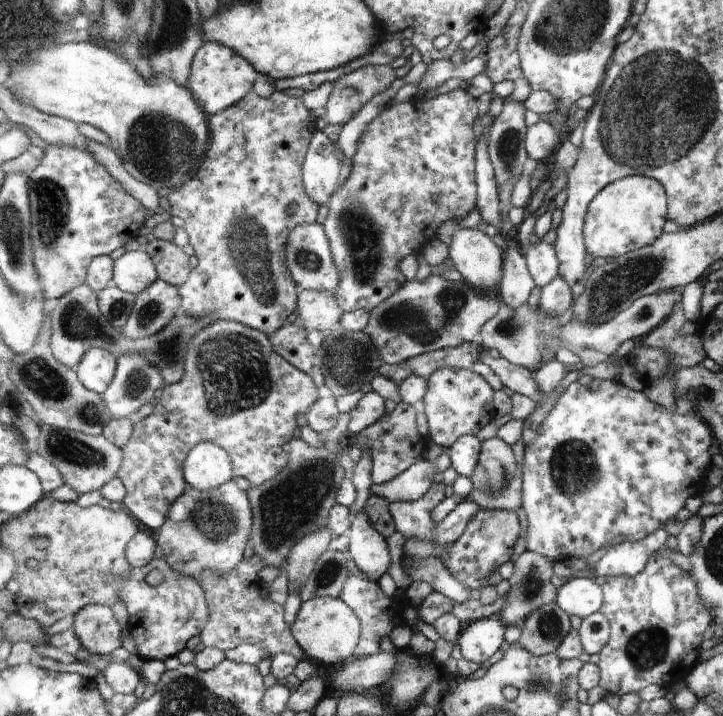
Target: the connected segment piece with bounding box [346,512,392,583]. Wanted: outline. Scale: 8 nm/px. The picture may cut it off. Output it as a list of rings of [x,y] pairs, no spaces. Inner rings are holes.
[[[360,512],[346,532],[349,553],[358,570],[370,582],[377,582],[391,565],[386,538],[376,532],[366,514]]]

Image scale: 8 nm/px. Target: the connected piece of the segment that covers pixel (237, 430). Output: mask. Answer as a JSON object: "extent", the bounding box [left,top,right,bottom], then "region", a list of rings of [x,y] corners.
{"extent":[118,320,322,533],"region":[[[217,320],[204,326],[204,329],[200,330],[196,337],[192,338],[191,345],[188,346],[187,358],[188,360],[184,364],[184,374],[186,376],[182,376],[182,382],[178,382],[174,386],[167,385],[159,396],[156,410],[148,418],[134,423],[133,435],[123,446],[125,460],[122,470],[118,473],[118,477],[122,478],[127,488],[127,496],[123,506],[142,524],[143,528],[152,530],[155,533],[167,524],[168,517],[171,516],[172,505],[184,494],[184,489],[187,488],[187,480],[183,474],[183,462],[186,454],[188,454],[189,450],[192,450],[193,446],[200,444],[200,442],[212,442],[212,444],[223,447],[231,455],[231,462],[234,464],[234,475],[244,476],[252,487],[270,481],[271,478],[274,478],[276,474],[286,467],[286,462],[288,462],[288,454],[282,449],[282,446],[285,442],[290,442],[294,434],[298,432],[300,416],[303,417],[310,410],[310,406],[319,400],[319,395],[322,392],[316,387],[310,374],[304,374],[298,367],[292,366],[283,355],[280,355],[276,350],[272,350],[266,334],[234,321]]]}

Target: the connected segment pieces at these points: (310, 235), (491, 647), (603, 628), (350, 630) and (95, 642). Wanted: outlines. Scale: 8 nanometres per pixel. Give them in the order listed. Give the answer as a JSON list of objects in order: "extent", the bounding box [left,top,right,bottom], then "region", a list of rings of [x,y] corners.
[{"extent":[287,223,340,293],"region":[[[304,223],[291,231],[292,246],[288,242],[287,266],[292,266],[292,278],[308,290],[334,293],[340,277],[324,227],[318,223]]]},{"extent":[457,618,504,664],"region":[[[481,618],[464,625],[457,644],[464,659],[478,664],[488,660],[498,648],[502,648],[504,628],[499,620]]]},{"extent":[577,611,611,655],"region":[[[600,611],[583,618],[577,630],[582,639],[583,652],[589,655],[599,653],[611,640],[610,620]]]},{"extent":[291,596,362,668],"region":[[[317,596],[302,602],[291,631],[306,658],[319,666],[337,668],[353,658],[362,636],[362,623],[355,611],[340,597]]]},{"extent":[73,604,122,654],"region":[[[92,604],[75,617],[73,627],[83,646],[94,654],[112,654],[122,647],[122,626],[111,606]]]}]

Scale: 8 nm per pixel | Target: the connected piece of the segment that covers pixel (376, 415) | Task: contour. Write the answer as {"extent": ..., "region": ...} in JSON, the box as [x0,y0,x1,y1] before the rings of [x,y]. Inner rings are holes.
{"extent":[347,391,385,436],"region":[[[376,391],[364,393],[349,413],[347,436],[358,434],[364,428],[378,422],[385,415],[385,398]]]}

